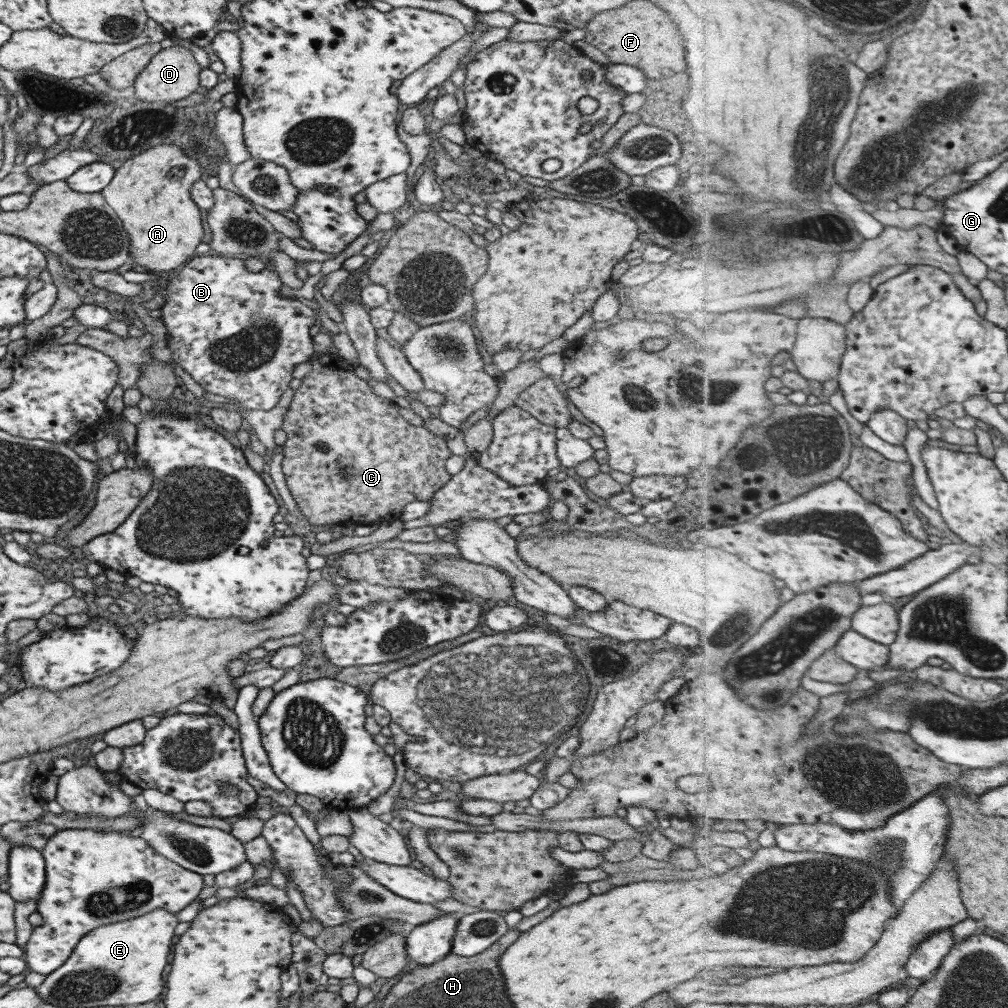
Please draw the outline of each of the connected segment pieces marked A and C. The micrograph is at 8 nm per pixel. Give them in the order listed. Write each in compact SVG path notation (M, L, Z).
M170 144L158 146L158 150L150 148L134 156L132 160L124 162L115 170L110 184L100 193L130 235L130 261L134 262L135 266L143 266L148 272L165 275L190 261L190 257L195 254L197 246L202 243L204 237L202 214L199 206L192 200L190 192L192 185L200 178L202 178L202 169L197 160L192 160L182 154L180 148L176 146L172 148Z
M317 354L317 356L314 356L310 360L310 365L312 365L311 371L302 379L299 388L294 391L287 414L283 416L283 425L281 426L281 429L287 434L286 442L283 444L284 458L281 464L282 472L285 476L290 494L300 510L300 514L306 516L310 524L318 526L329 524L337 529L340 525L349 524L350 522L356 524L356 526L366 525L368 523L377 526L384 521L400 519L400 515L406 504L416 501L430 501L432 496L451 477L451 474L445 469L446 461L453 455L446 445L447 440L434 432L430 432L424 425L414 426L408 423L398 413L396 403L388 398L376 395L368 385L368 381L359 378L354 373L355 368L347 364L344 360L332 362L327 354Z

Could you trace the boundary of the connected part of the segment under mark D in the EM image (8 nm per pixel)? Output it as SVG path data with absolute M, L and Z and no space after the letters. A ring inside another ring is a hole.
M179 45L162 49L150 59L150 62L136 77L133 84L134 98L140 98L144 102L177 102L182 100L182 98L194 94L201 85L199 76L202 69L194 59L191 49Z

